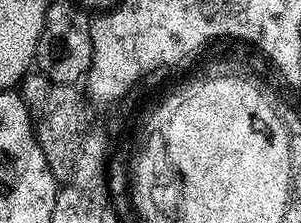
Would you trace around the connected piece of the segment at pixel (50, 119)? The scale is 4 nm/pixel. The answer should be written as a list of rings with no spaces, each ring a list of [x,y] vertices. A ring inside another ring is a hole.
[[[39,73],[25,75],[18,90],[34,120],[36,140],[46,157],[46,165],[50,165],[50,173],[57,181],[67,179],[68,172],[74,169],[80,142],[84,140],[86,128],[89,126],[88,111],[84,108],[85,96],[81,92],[80,96],[73,84],[50,81],[50,77]]]

